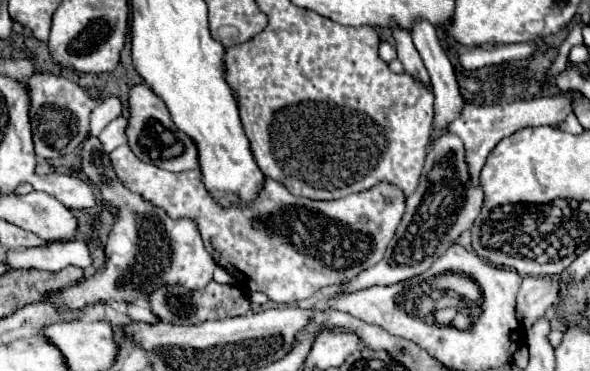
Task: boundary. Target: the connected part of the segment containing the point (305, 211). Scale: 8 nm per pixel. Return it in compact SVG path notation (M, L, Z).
M128 145L116 147L110 159L116 175L128 189L162 207L170 217L194 219L208 253L238 285L260 291L276 303L308 299L318 289L348 283L360 271L376 265L384 257L406 207L400 189L388 183L340 201L312 201L288 193L284 185L270 177L260 197L246 209L238 205L220 207L204 189L198 169L170 173L156 169L156 165L144 165Z

